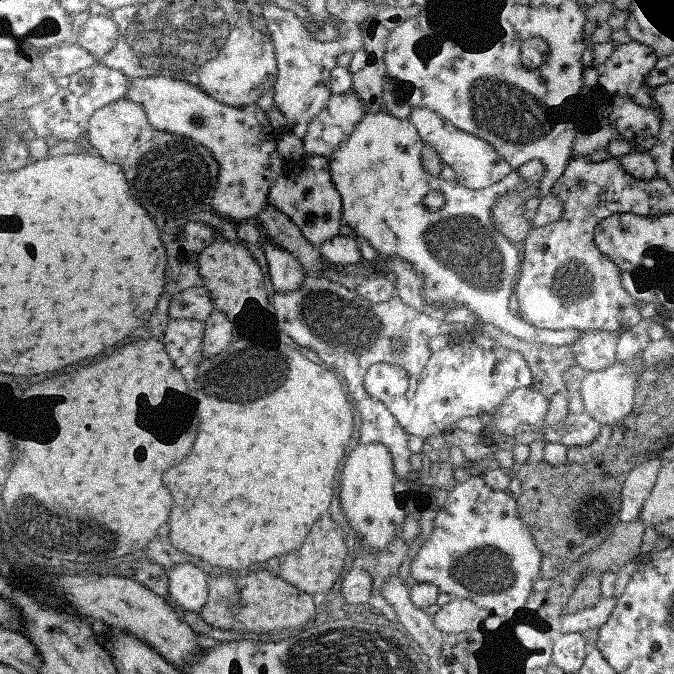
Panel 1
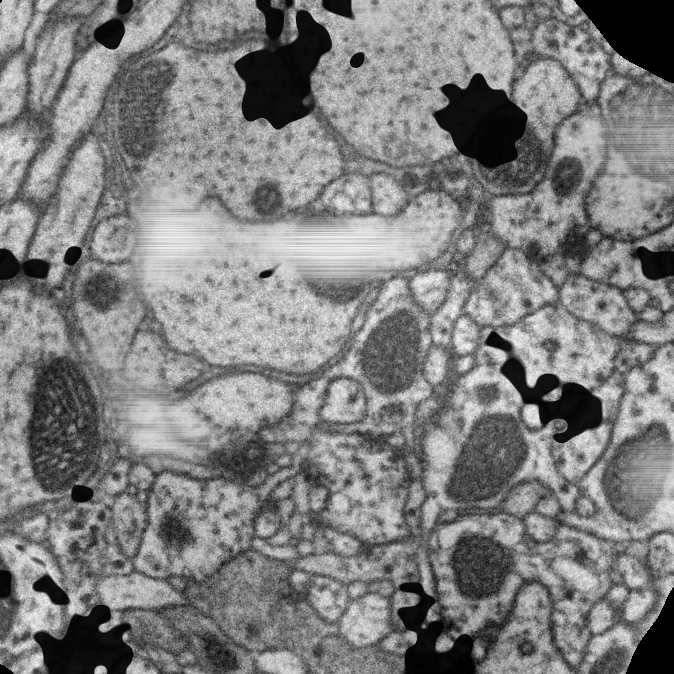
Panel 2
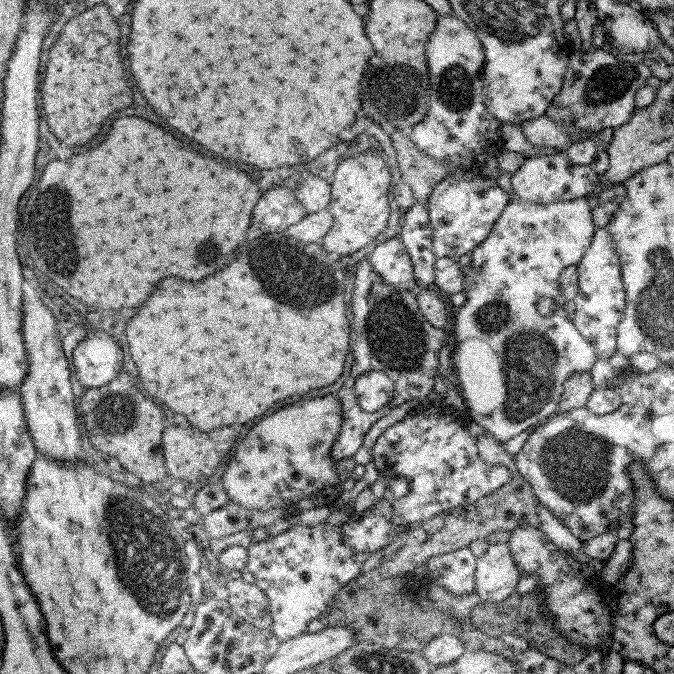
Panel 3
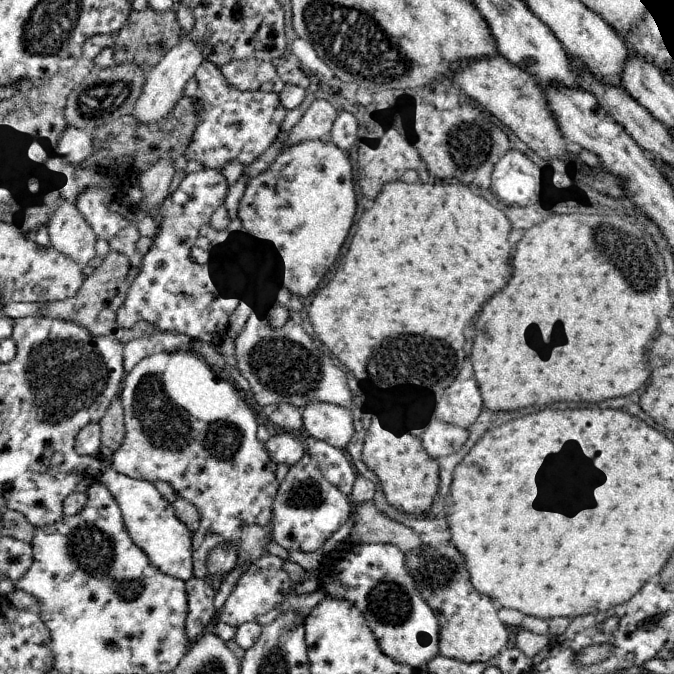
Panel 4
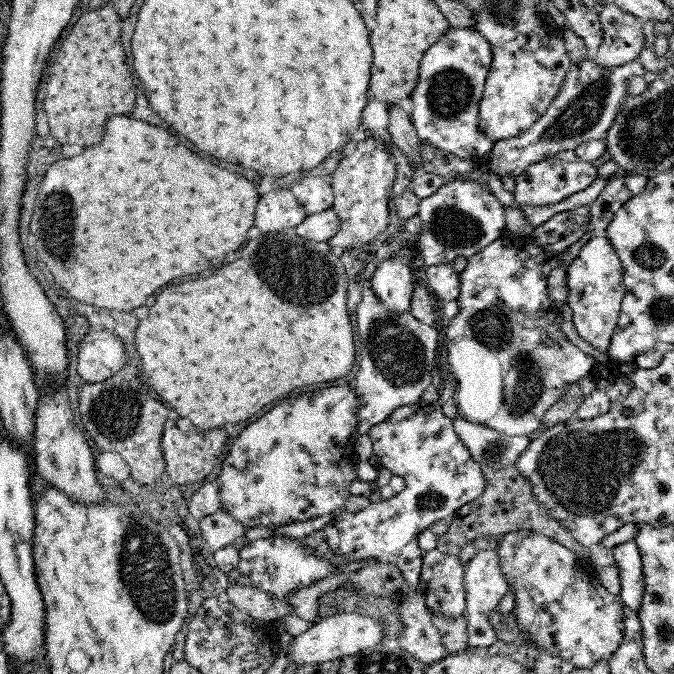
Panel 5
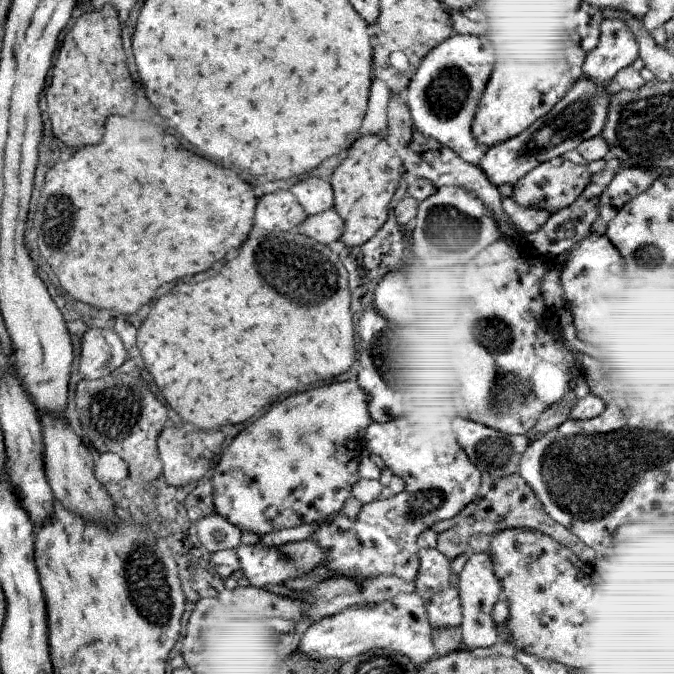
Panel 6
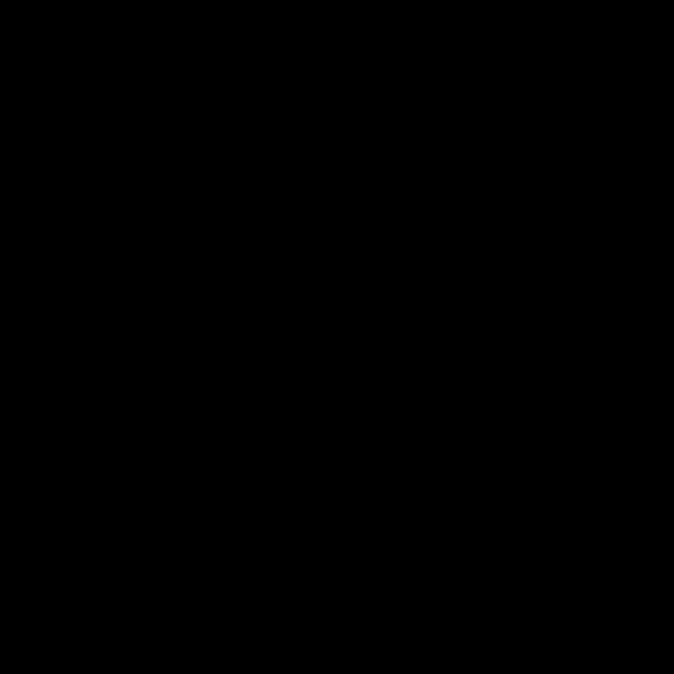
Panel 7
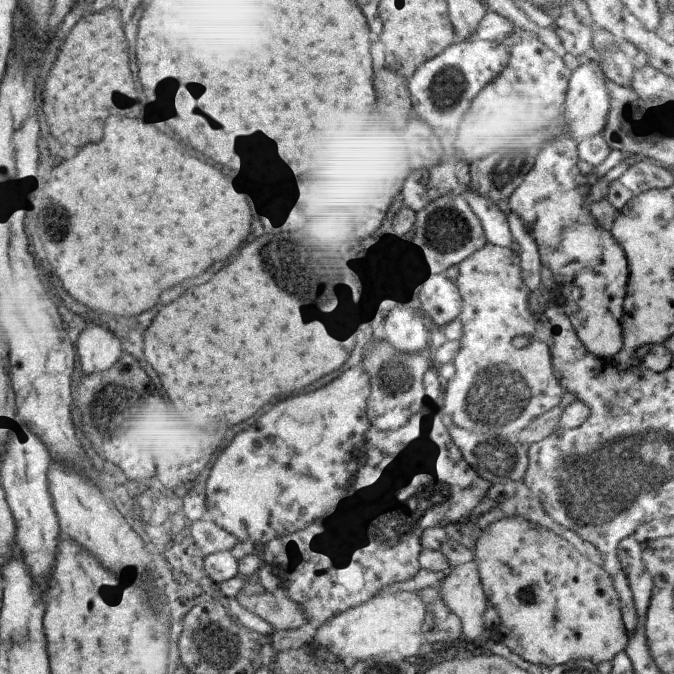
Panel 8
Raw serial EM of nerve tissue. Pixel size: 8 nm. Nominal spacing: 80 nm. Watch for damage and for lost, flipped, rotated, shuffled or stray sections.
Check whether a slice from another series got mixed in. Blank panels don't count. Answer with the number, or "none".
none

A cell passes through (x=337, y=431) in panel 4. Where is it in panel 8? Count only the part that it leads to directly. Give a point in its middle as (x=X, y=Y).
(x=404, y=328)

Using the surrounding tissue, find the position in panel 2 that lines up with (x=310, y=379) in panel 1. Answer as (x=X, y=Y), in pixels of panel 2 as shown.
(x=335, y=324)

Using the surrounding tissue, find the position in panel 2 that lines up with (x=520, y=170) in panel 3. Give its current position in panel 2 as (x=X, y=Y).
(x=579, y=283)

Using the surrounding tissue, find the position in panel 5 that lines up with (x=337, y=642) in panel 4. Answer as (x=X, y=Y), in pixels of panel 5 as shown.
(x=518, y=92)

